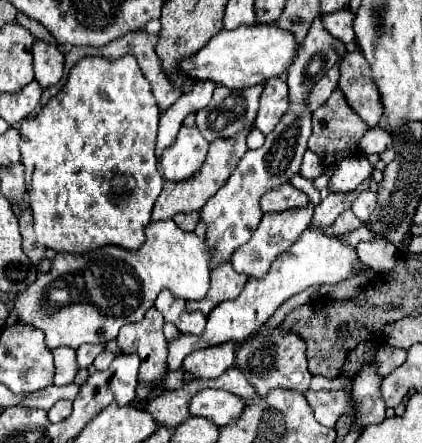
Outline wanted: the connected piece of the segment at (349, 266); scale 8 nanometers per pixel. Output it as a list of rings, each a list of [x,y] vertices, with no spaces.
[[[308,228],[302,232],[300,240],[280,254],[272,266],[270,272],[264,278],[250,278],[240,292],[240,296],[232,302],[218,304],[210,316],[208,324],[202,332],[202,336],[180,336],[168,344],[168,368],[176,370],[182,366],[184,356],[188,356],[192,350],[224,344],[224,342],[242,342],[252,332],[256,332],[274,312],[276,308],[292,298],[294,294],[310,288],[310,286],[322,286],[322,284],[338,284],[346,278],[352,278],[358,274],[358,256],[352,244],[344,244],[340,238],[326,236],[320,232],[320,228]]]

